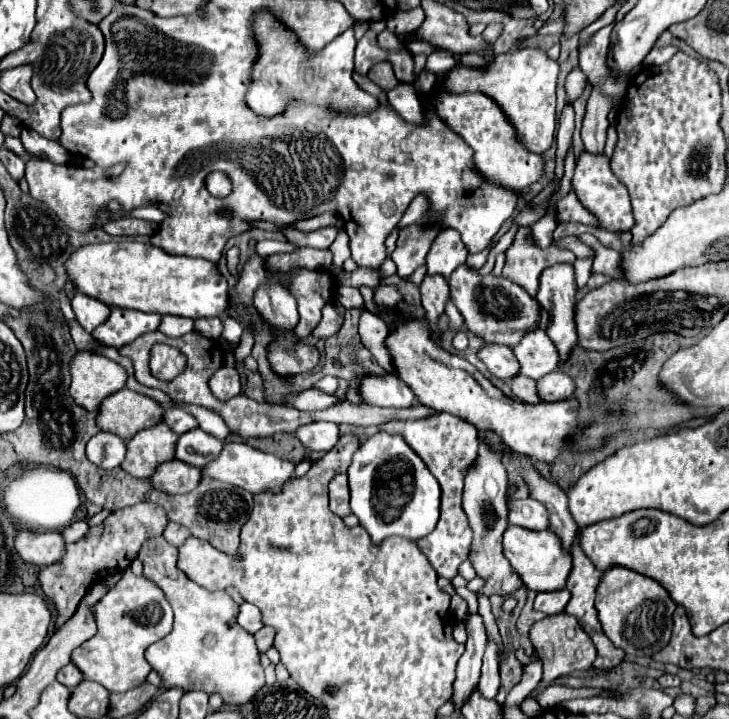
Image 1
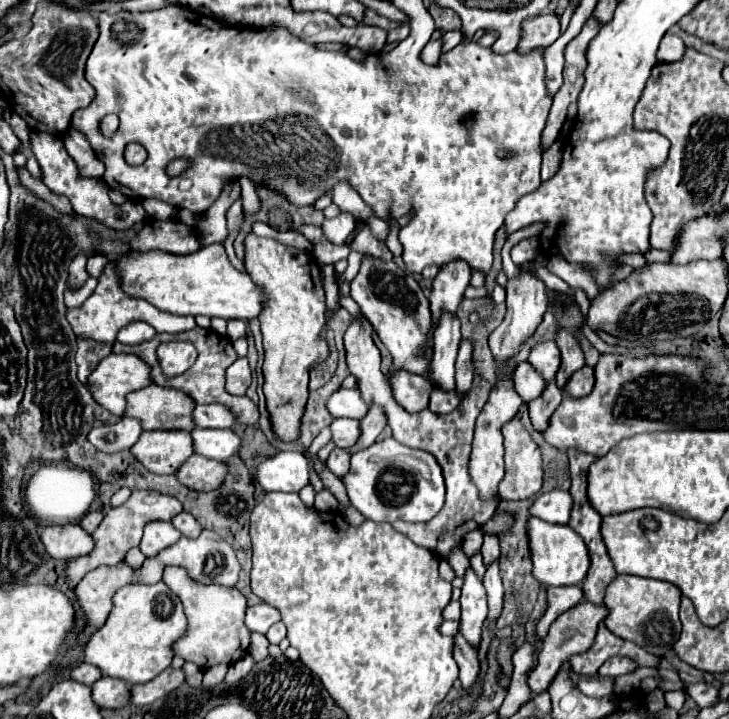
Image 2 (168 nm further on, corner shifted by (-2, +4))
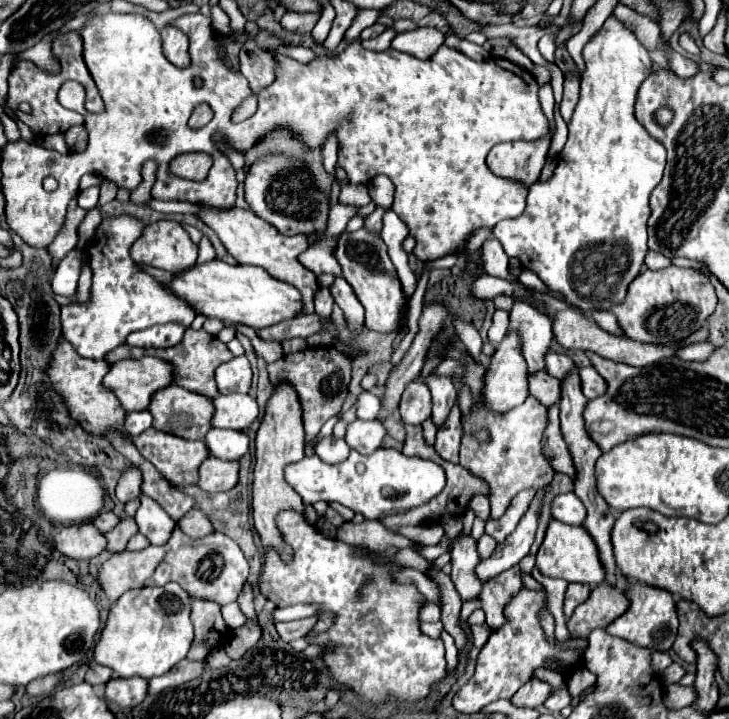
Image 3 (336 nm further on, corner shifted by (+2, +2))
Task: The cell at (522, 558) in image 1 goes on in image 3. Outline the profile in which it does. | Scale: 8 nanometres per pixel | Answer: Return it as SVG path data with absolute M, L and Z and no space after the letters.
M550 520L544 542L536 554L536 568L542 570L542 576L562 578L568 582L582 582L590 586L598 586L604 582L604 568L598 558L598 550L590 534L582 526L562 524L558 520Z

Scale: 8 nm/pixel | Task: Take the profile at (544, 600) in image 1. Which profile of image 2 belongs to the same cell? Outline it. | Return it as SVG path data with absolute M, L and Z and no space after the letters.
M554 586L554 588L548 588L548 610L537 624L537 635L544 638L548 634L550 624L560 614L570 610L578 602L582 602L582 598L584 598L584 592L582 592L580 586Z

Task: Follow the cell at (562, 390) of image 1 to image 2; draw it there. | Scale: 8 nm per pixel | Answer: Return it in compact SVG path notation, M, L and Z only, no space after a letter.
M584 366L580 368L572 378L570 378L570 384L566 384L566 392L572 396L572 398L582 398L582 396L588 396L594 388L594 370L590 366Z

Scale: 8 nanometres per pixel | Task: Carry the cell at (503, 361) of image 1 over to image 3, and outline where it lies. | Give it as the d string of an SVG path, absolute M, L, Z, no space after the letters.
M548 372L528 374L528 392L544 406L552 406L560 400L560 380L552 378Z

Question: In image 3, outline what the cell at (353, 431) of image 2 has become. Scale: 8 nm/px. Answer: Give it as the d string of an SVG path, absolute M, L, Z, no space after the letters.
M354 420L352 424L348 424L344 440L360 454L372 454L382 444L384 434L386 428L378 420Z

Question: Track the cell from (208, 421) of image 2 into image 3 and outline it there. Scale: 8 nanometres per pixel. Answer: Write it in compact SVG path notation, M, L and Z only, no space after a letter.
M226 394L214 398L214 416L210 420L212 428L232 428L246 430L258 416L256 400L248 394Z

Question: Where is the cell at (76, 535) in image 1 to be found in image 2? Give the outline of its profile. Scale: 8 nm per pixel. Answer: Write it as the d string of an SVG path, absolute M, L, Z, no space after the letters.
M88 512L86 514L86 518L82 518L82 528L86 528L86 532L94 532L98 526L100 526L100 522L102 522L102 518L104 518L104 514L102 512Z

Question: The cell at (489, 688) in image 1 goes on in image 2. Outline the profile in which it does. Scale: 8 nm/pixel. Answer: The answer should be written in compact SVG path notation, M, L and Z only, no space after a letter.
M494 560L484 574L484 586L488 592L488 622L498 620L500 612L502 612L502 604L504 604L504 586L502 586L502 578L500 578L500 568L498 568L498 560Z

